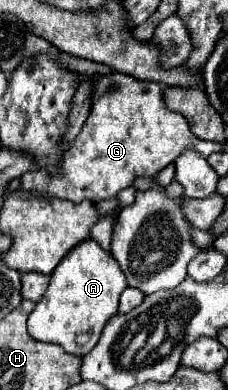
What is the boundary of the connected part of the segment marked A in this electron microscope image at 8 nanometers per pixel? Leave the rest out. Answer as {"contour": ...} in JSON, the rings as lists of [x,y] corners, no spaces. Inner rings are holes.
{"contour":[[[85,240],[73,248],[51,274],[47,292],[29,314],[27,330],[35,340],[55,342],[69,354],[85,356],[97,344],[107,320],[115,316],[119,296],[125,288],[127,280],[117,260],[107,254],[95,240]]]}

